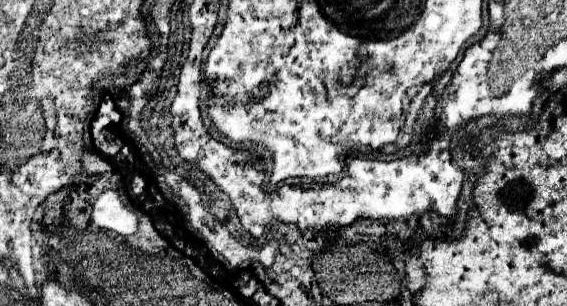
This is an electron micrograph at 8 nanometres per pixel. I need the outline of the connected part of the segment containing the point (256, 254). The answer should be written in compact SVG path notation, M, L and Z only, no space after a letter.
M271 240L271 242L267 242L263 248L251 248L251 250L249 250L249 260L261 262L261 266L267 270L267 268L271 268L271 264L273 264L273 260L275 260L277 246L279 246L277 240Z

